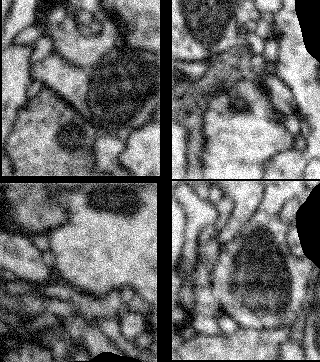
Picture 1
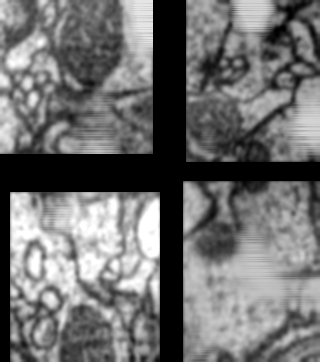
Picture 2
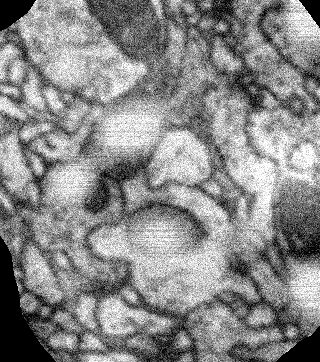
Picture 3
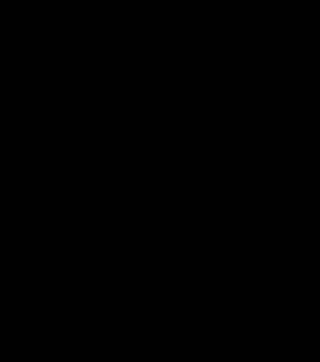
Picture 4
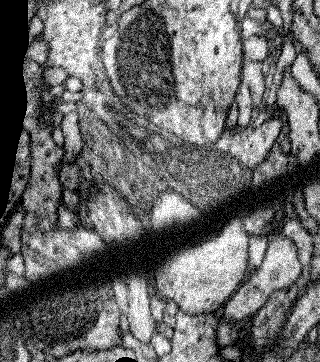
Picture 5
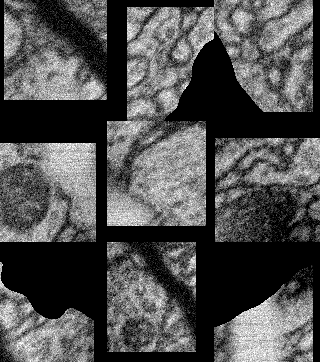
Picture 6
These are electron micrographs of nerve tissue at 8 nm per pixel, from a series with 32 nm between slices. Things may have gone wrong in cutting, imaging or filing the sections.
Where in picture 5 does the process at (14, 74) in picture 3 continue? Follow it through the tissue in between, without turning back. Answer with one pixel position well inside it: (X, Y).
(257, 49)

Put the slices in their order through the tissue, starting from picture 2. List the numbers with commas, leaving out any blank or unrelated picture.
2, 1, 6, 3, 5

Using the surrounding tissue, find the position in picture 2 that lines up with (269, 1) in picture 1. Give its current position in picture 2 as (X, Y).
(15, 61)

